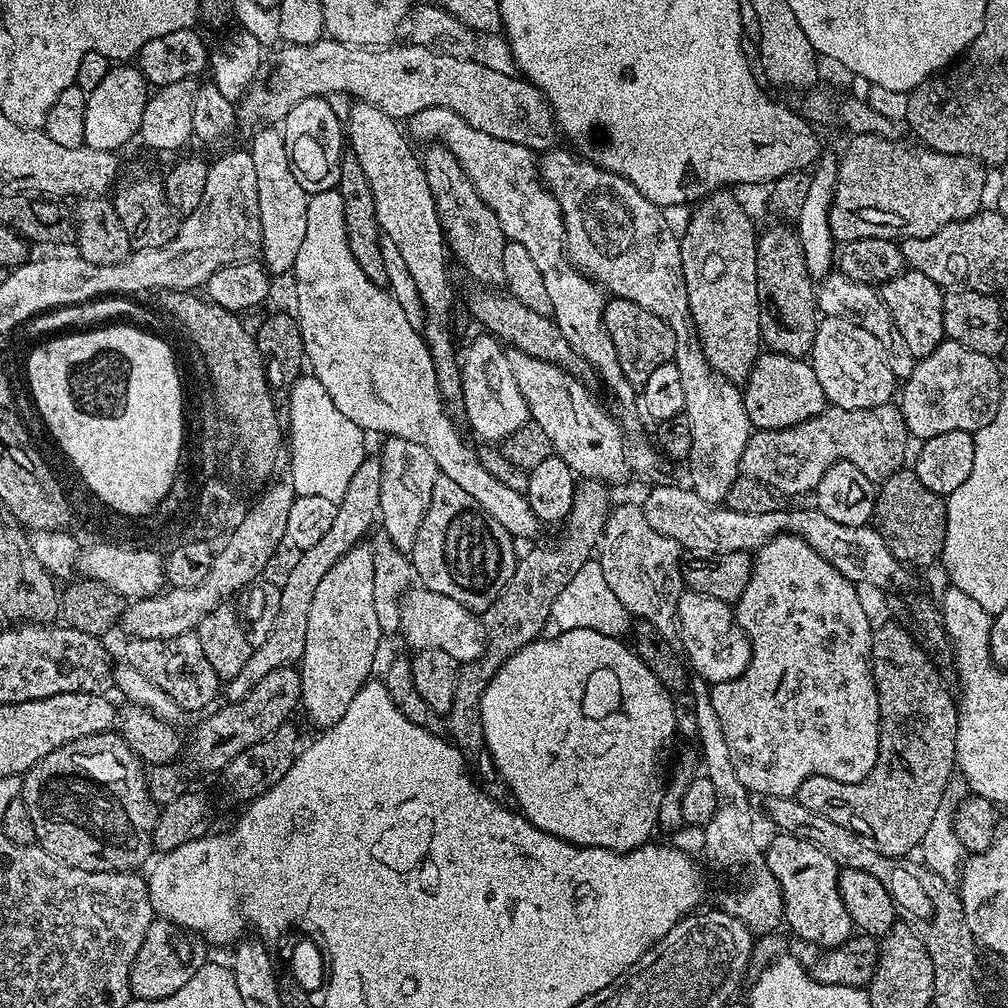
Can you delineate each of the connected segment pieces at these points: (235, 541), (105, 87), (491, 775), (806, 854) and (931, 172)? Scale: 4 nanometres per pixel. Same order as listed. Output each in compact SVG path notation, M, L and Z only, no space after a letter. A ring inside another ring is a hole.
M273 479L261 496L260 501L240 520L240 525L232 532L228 540L228 552L213 559L206 578L193 588L169 587L163 594L133 599L121 614L118 628L125 632L125 637L134 640L169 640L178 638L187 632L195 632L196 627L214 610L225 607L231 598L250 584L255 584L265 575L264 567L272 560L276 547L285 543L288 531L286 518L290 506L296 501L296 491L291 479Z
M136 66L109 67L106 78L88 93L84 143L94 150L119 153L123 144L137 139L142 126L142 112L150 95L150 85ZM132 67L132 68L128 68Z
M581 479L577 483L572 509L566 517L568 537L561 544L548 544L545 548L532 548L525 556L523 553L517 559L514 578L510 578L510 582L502 590L502 594L482 613L482 623L486 629L486 643L483 654L476 660L467 661L458 674L458 686L454 695L453 705L450 706L450 710L446 715L447 735L450 737L451 743L455 744L464 753L464 759L470 765L479 787L483 788L484 792L494 802L498 802L506 808L515 809L517 802L512 797L512 791L509 790L508 785L504 783L504 779L500 776L496 763L492 761L491 752L488 751L488 743L482 730L482 706L480 705L482 694L486 690L488 683L494 678L494 674L504 665L505 660L512 657L520 648L525 648L527 644L533 644L533 642L545 635L544 627L549 627L550 621L553 619L552 608L555 606L555 599L558 598L558 594L561 594L562 590L573 581L574 574L581 570L583 564L593 559L600 543L600 537L604 534L604 524L608 521L608 513L610 511L608 492L610 492L609 485L602 480Z
M780 832L769 842L768 852L766 848L762 859L784 894L783 923L789 924L796 935L808 944L817 944L820 950L836 948L854 935L852 919L838 888L840 868L826 850L801 836Z
M858 133L849 140L844 148L844 157L841 155L838 160L836 189L828 211L833 241L861 240L867 236L895 241L926 238L930 234L938 234L938 230L942 230L942 226L950 226L950 222L965 220L981 211L986 168L980 161L970 156L937 153L932 148L929 152L908 152L906 146L883 144L882 138L870 133Z

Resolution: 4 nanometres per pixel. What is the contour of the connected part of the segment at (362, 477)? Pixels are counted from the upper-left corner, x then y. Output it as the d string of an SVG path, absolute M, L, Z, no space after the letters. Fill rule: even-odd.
M366 456L361 466L354 472L346 488L346 494L337 503L334 523L327 530L325 537L317 545L303 549L296 564L291 568L285 580L282 580L280 593L282 594L282 610L276 628L271 632L266 643L253 649L252 656L240 674L229 681L226 692L231 699L244 697L250 689L258 684L274 669L285 667L301 659L304 655L306 630L309 629L310 607L314 594L322 577L334 566L338 559L361 543L366 532L379 517L381 502L381 464L379 457ZM229 688L229 690L228 690Z

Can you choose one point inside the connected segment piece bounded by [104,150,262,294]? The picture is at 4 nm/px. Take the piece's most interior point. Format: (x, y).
(226, 229)

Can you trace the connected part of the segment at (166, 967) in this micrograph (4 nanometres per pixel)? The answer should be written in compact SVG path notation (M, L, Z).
M153 919L150 930L146 930L146 938L142 938L142 946L138 948L138 954L132 963L130 970L130 990L137 1000L161 1000L170 998L194 974L198 974L200 967L206 962L204 956L206 944L201 937L189 934L177 924L171 924L169 920Z

